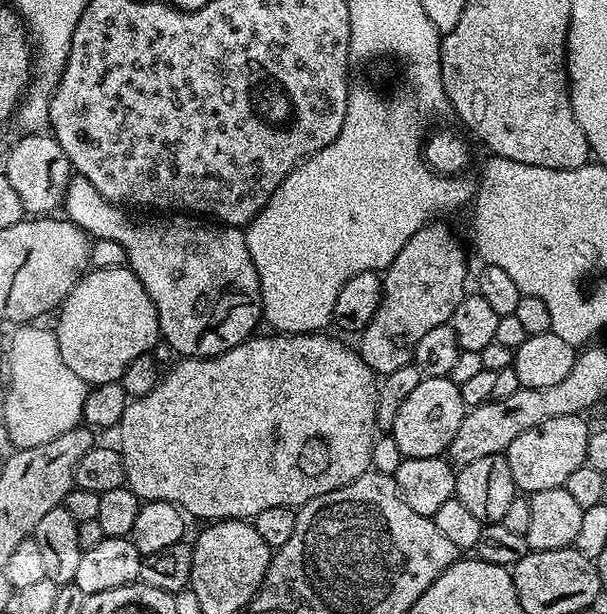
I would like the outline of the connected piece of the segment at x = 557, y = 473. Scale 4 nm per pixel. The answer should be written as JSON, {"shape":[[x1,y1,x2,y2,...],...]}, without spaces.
{"shape":[[582,415,552,417,525,433,520,433,504,452,508,469,512,469,512,481,522,493,533,493,540,489,556,489,566,486,568,476,583,467,588,453,588,437,591,424,585,423]]}

